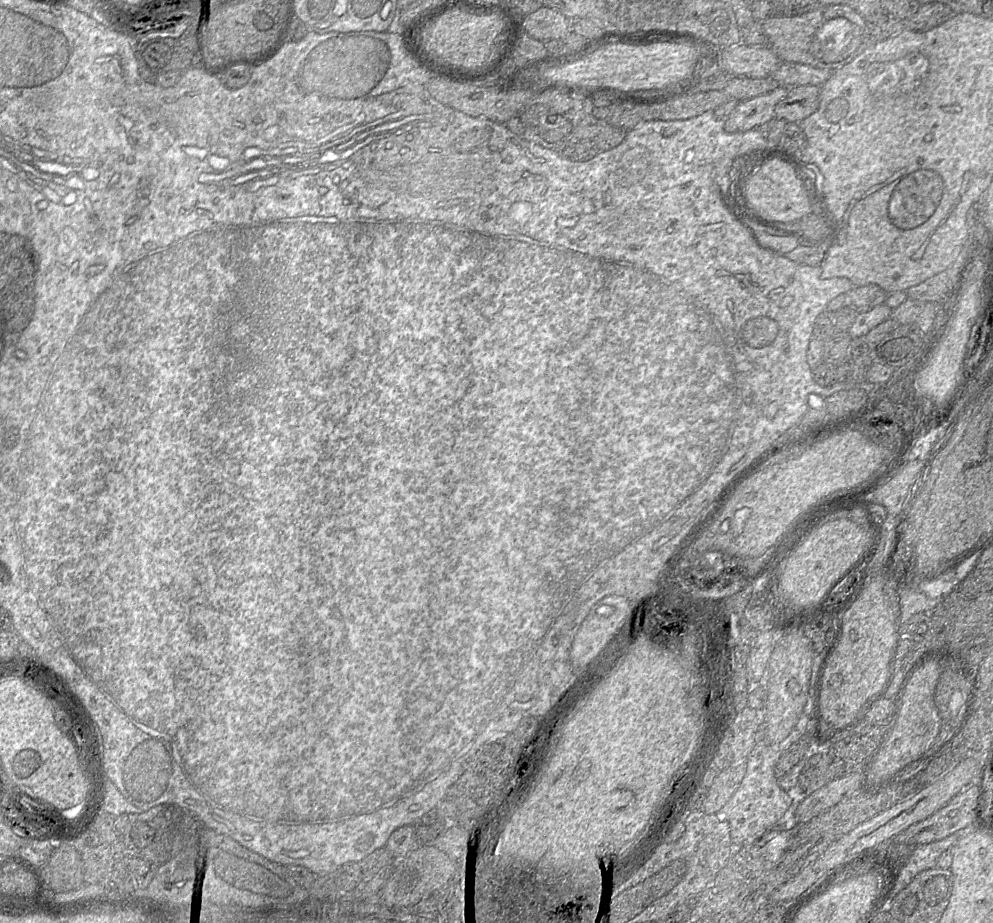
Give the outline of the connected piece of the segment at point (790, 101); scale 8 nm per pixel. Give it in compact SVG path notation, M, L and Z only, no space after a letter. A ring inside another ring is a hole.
M818 86L788 88L786 96L775 106L775 118L787 123L798 123L811 115L819 104L819 88Z

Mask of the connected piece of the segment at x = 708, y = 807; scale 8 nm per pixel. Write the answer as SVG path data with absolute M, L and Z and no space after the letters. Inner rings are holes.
M746 763L720 772L709 787L700 810L705 814L718 813L739 787L745 772Z

